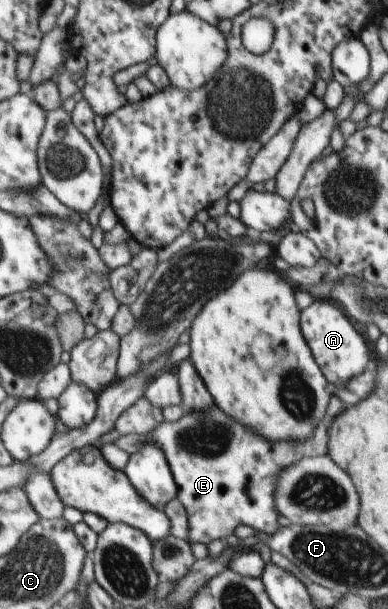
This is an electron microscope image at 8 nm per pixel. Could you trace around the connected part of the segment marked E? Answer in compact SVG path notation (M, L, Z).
M335 394L332 395L323 419L316 425L313 433L305 439L277 440L272 442L261 434L249 431L240 421L227 415L217 404L211 404L207 409L185 412L176 421L165 420L153 431L146 434L127 434L121 436L115 443L128 454L134 454L144 444L156 444L164 453L175 483L178 487L178 500L185 506L190 529L189 543L199 542L209 545L214 539L225 541L233 534L238 525L250 525L258 529L261 535L276 534L281 529L277 519L280 513L276 508L274 494L281 472L289 466L300 462L304 457L328 455L328 431L333 420L347 408Z

